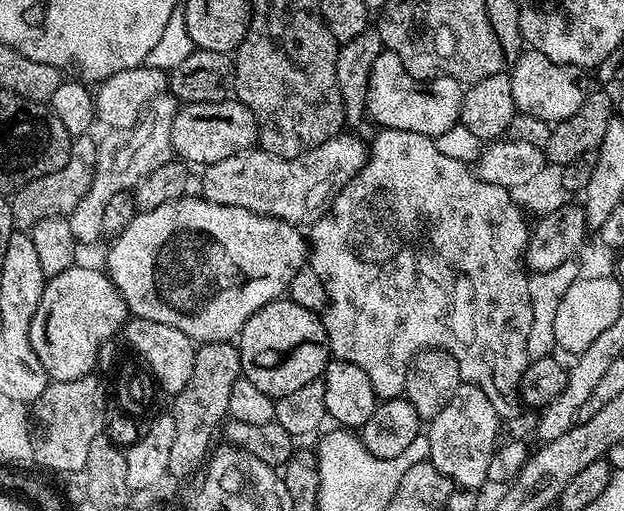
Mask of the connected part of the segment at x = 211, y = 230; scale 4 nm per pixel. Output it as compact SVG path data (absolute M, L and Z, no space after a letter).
M191 194L172 204L157 206L157 210L152 212L139 212L133 218L133 222L129 222L129 226L125 226L125 230L110 241L111 249L107 252L105 271L117 286L121 298L127 304L128 313L132 317L153 322L165 322L165 326L177 326L177 330L181 330L196 342L202 342L202 340L234 341L250 316L257 314L257 310L261 310L261 306L265 306L271 300L280 299L286 293L287 285L291 283L293 274L308 263L309 244L304 233L302 236L299 233L302 231L294 224L287 224L272 216L258 216L249 210L241 210L237 206L221 206L217 202L209 202L198 195L195 196Z

